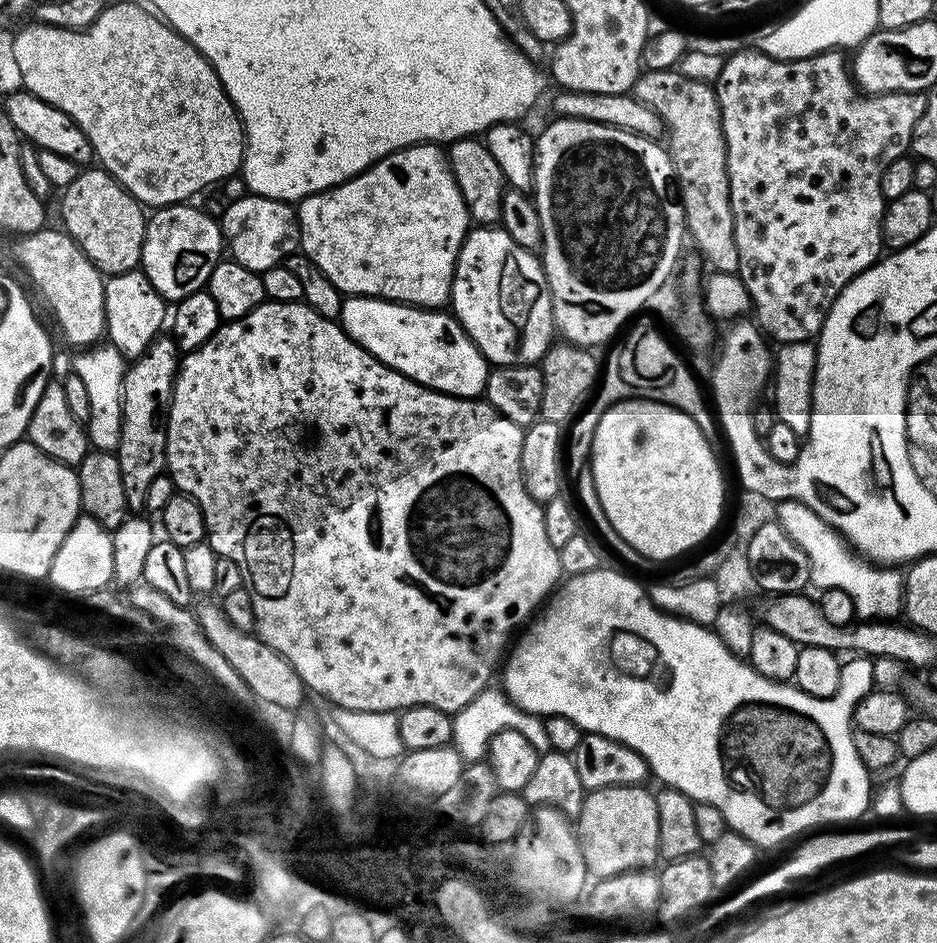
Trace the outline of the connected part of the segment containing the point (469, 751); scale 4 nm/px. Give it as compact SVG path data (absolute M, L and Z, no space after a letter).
M489 686L479 692L466 707L453 715L451 721L452 747L457 751L463 763L479 763L487 755L489 738L504 726L518 730L520 734L525 735L540 755L552 750L543 719L531 712L522 711L499 687Z

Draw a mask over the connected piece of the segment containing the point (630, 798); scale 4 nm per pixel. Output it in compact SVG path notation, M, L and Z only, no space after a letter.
M610 787L589 791L584 797L584 805L578 817L578 836L590 857L591 863L601 868L604 874L629 873L644 870L661 855L659 812L656 797L648 793L647 787Z

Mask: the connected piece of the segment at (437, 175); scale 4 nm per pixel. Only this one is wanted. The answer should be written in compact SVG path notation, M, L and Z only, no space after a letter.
M437 143L412 144L408 148L401 148L398 152L392 152L368 170L360 172L359 175L347 180L344 184L328 188L326 191L310 195L299 201L296 211L300 230L300 248L303 255L310 257L343 295L391 300L393 303L424 307L429 310L441 309L449 303L456 263L459 260L461 246L471 229L472 219L465 205L465 200L462 198L461 190L453 177L452 170L448 166L447 155Z

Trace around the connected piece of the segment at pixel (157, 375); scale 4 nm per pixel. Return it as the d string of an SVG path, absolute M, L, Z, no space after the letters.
M164 334L145 347L142 355L127 365L122 386L122 430L116 447L118 467L122 470L122 486L126 490L129 509L145 507L147 491L154 478L165 475L168 411L172 405L172 391L182 359L176 341Z

